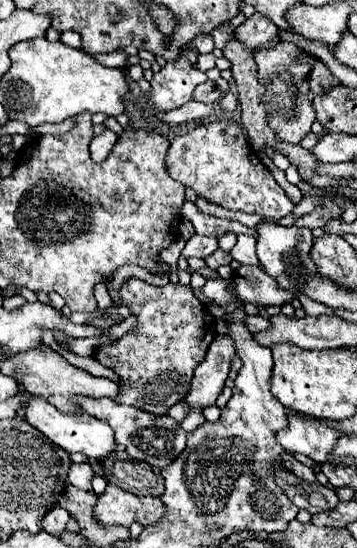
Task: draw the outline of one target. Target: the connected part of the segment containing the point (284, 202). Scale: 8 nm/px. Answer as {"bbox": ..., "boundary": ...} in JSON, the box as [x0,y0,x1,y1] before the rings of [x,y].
{"bbox":[168,119,294,221],"boundary":[[[234,119],[198,125],[186,135],[176,137],[170,145],[168,169],[176,181],[192,187],[200,197],[226,209],[258,213],[272,221],[286,217],[294,209],[294,203],[276,183],[272,173],[254,155],[242,127],[234,123]]]}

